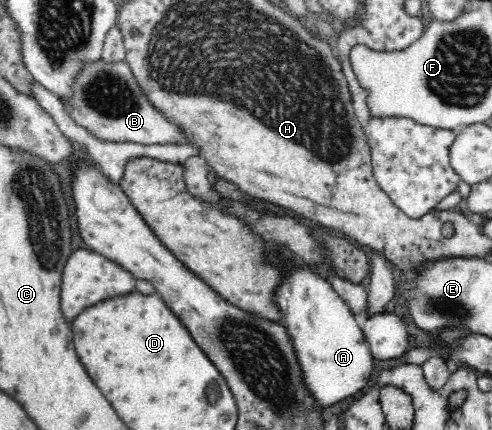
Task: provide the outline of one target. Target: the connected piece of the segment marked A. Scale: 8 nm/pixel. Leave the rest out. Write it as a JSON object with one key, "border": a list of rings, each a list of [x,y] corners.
{"border":[[[294,273],[276,297],[285,312],[282,324],[292,333],[305,381],[325,407],[364,394],[378,365],[354,313],[331,284],[314,273]]]}

